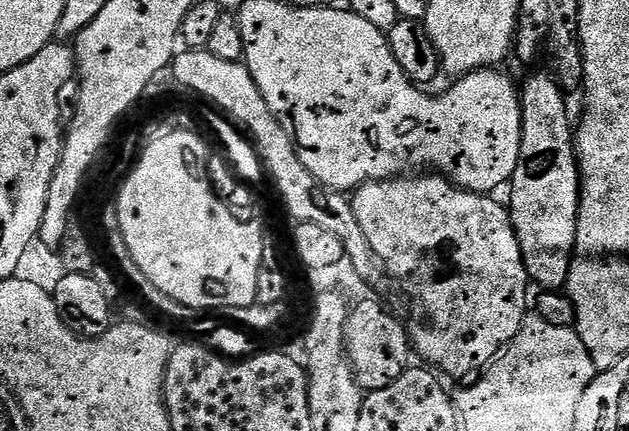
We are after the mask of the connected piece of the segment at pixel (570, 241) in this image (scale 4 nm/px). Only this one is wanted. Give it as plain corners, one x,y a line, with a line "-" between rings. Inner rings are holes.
551,73
536,74
529,80
525,86
522,86
520,102
524,106
524,131
522,132
522,148
520,149
520,163
514,172
510,183
510,191
512,190
512,202
510,201
510,213
512,215
512,223
516,229
516,235
520,241
522,248
522,256
526,264
526,272
529,279
533,283
536,282
544,292
560,292
568,285
568,277
570,276
570,264
572,258
576,255
576,233
578,232
578,220
580,219
580,163
576,161
576,140
574,137
574,118
568,115
568,102
566,99
566,91
559,81

